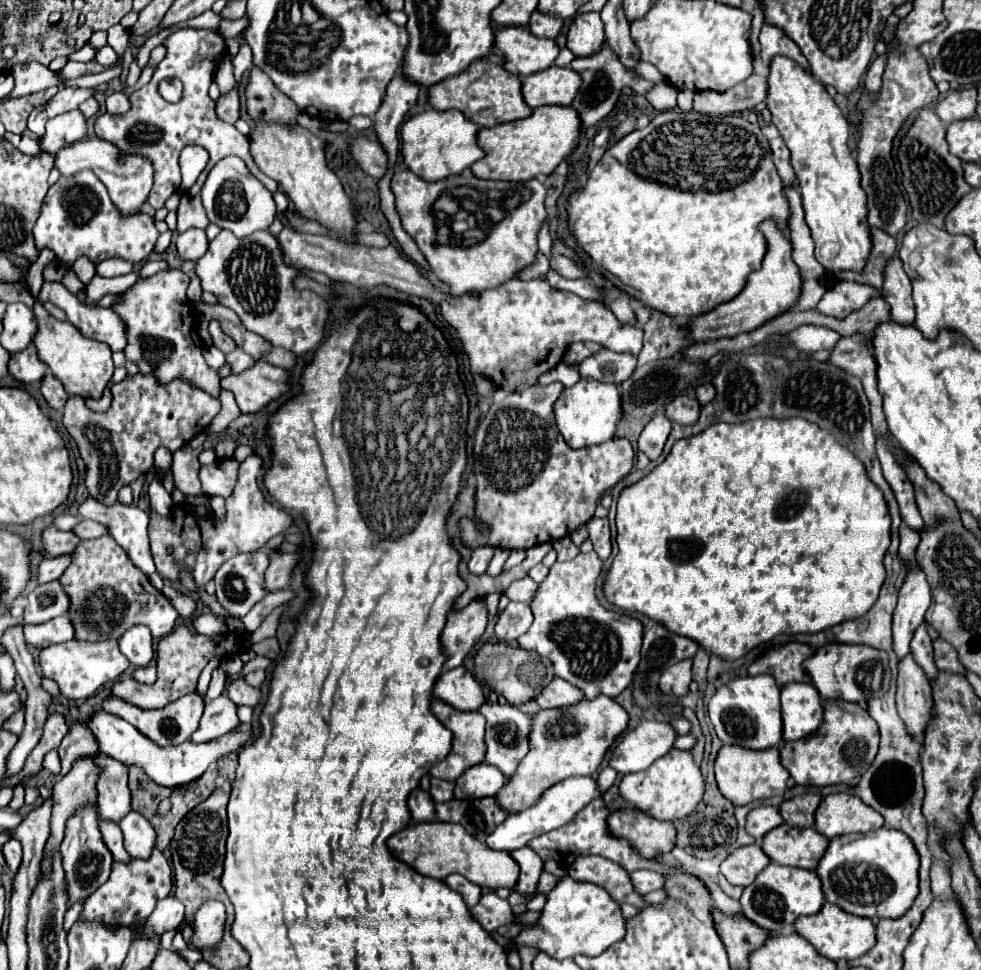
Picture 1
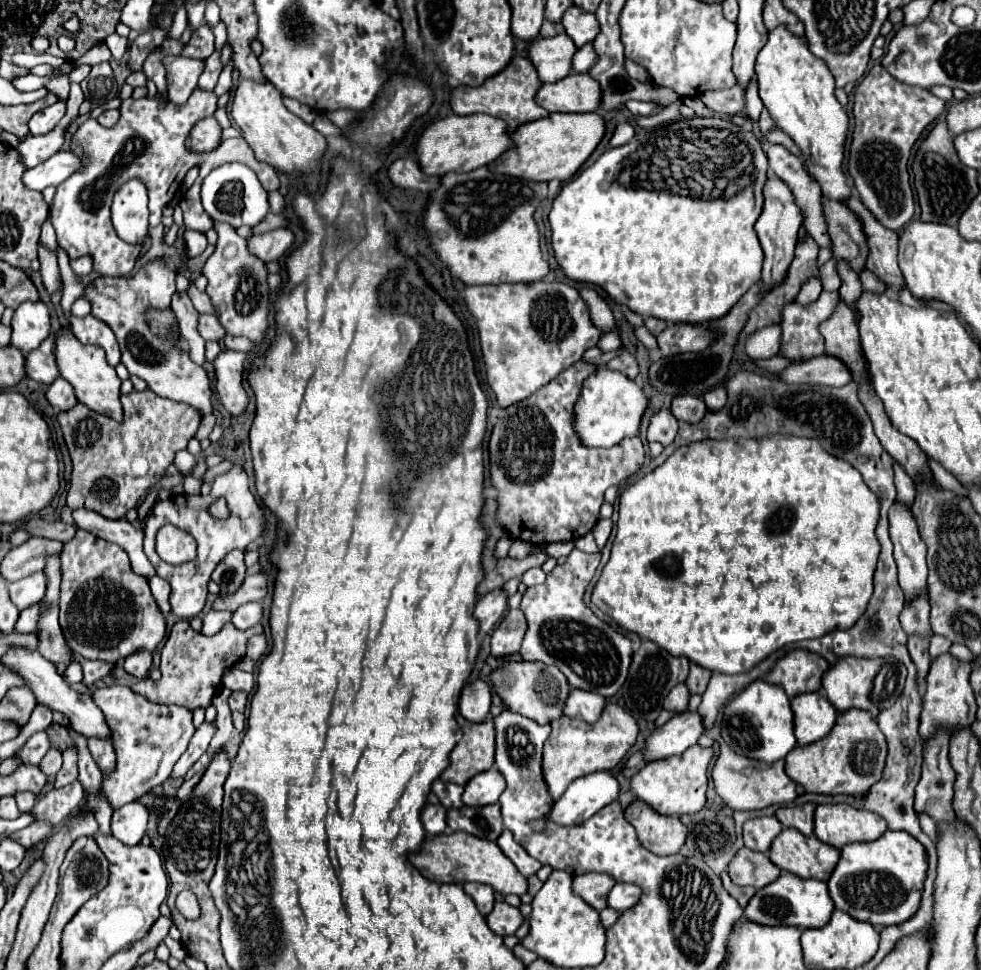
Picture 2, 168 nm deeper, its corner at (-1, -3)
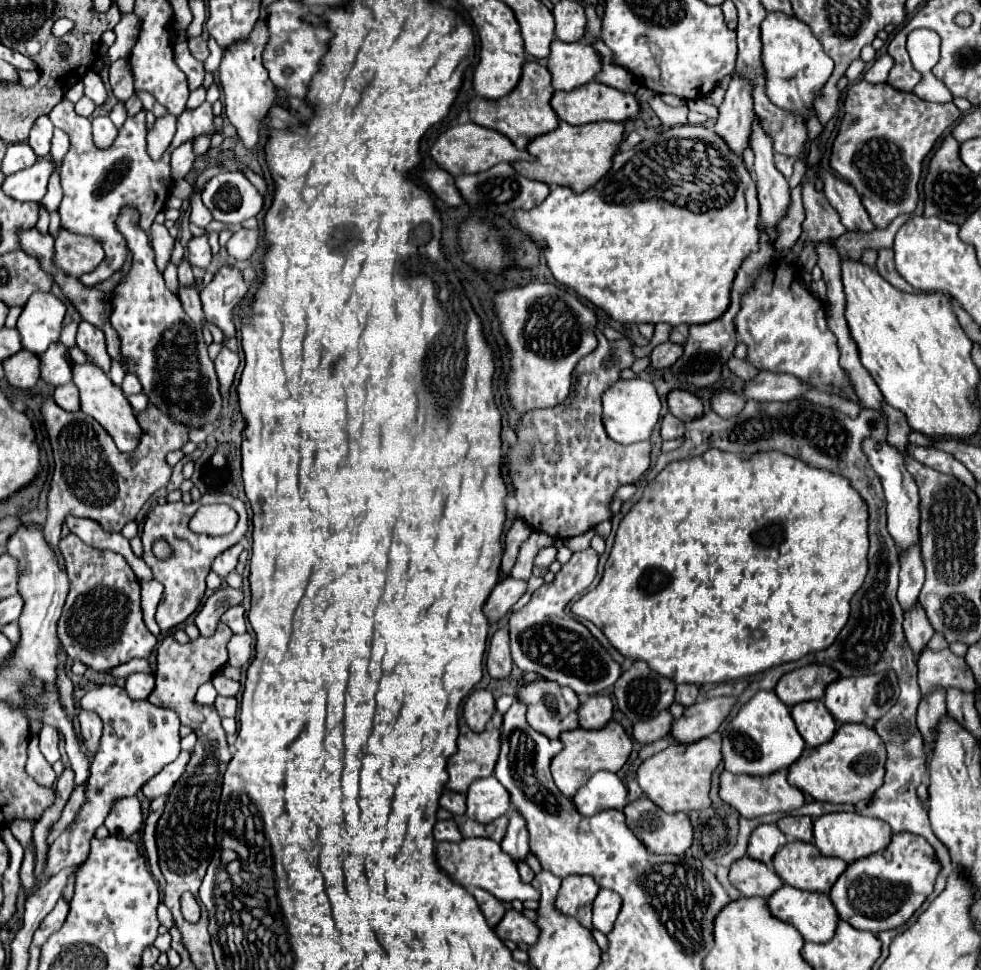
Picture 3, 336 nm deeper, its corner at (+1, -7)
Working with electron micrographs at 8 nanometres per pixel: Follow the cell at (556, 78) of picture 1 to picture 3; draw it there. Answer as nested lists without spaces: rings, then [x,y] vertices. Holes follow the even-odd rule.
[[[587,83],[575,91],[555,91],[553,99],[551,99],[551,107],[555,109],[555,113],[559,115],[561,121],[567,121],[569,125],[585,125],[585,123],[593,123],[593,121],[617,121],[623,123],[627,119],[633,119],[639,115],[641,105],[639,101],[631,95],[631,93],[623,93],[617,91],[613,87],[607,87],[603,83]]]

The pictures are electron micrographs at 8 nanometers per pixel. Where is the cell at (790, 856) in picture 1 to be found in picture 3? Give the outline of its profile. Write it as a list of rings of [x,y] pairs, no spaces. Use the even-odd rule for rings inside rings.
[[[791,841],[773,857],[777,875],[791,887],[829,893],[835,879],[847,869],[847,863],[837,857],[825,857],[813,843]]]

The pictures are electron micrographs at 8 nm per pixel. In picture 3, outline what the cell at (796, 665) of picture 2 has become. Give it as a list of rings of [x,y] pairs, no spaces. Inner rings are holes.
[[[815,663],[815,665],[807,665],[791,673],[785,673],[779,679],[775,693],[787,707],[793,707],[795,703],[821,699],[825,693],[825,687],[837,679],[839,679],[837,671],[833,671],[827,665]]]

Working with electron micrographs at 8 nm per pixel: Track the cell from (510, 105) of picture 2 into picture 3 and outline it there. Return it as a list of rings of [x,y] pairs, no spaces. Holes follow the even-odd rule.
[[[527,61],[523,65],[523,77],[513,93],[509,93],[507,97],[501,97],[497,101],[475,97],[469,103],[469,115],[471,115],[473,123],[503,133],[505,137],[509,137],[513,141],[513,145],[519,151],[525,151],[531,139],[535,139],[543,133],[549,133],[549,131],[557,129],[557,125],[559,125],[559,117],[555,115],[555,111],[549,103],[553,93],[555,93],[555,89],[551,87],[549,69],[537,61]]]

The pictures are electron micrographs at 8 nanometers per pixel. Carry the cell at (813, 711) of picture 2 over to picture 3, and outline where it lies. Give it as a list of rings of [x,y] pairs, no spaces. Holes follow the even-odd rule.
[[[821,699],[793,705],[791,717],[797,725],[797,731],[805,739],[807,747],[819,747],[827,743],[835,733],[835,719]]]

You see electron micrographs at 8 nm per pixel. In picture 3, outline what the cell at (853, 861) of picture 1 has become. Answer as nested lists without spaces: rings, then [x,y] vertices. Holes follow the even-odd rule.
[[[907,833],[893,835],[889,847],[851,863],[833,885],[829,897],[843,921],[855,929],[879,933],[901,927],[913,917],[931,895],[935,875],[939,875],[939,861],[935,849],[923,837]]]

